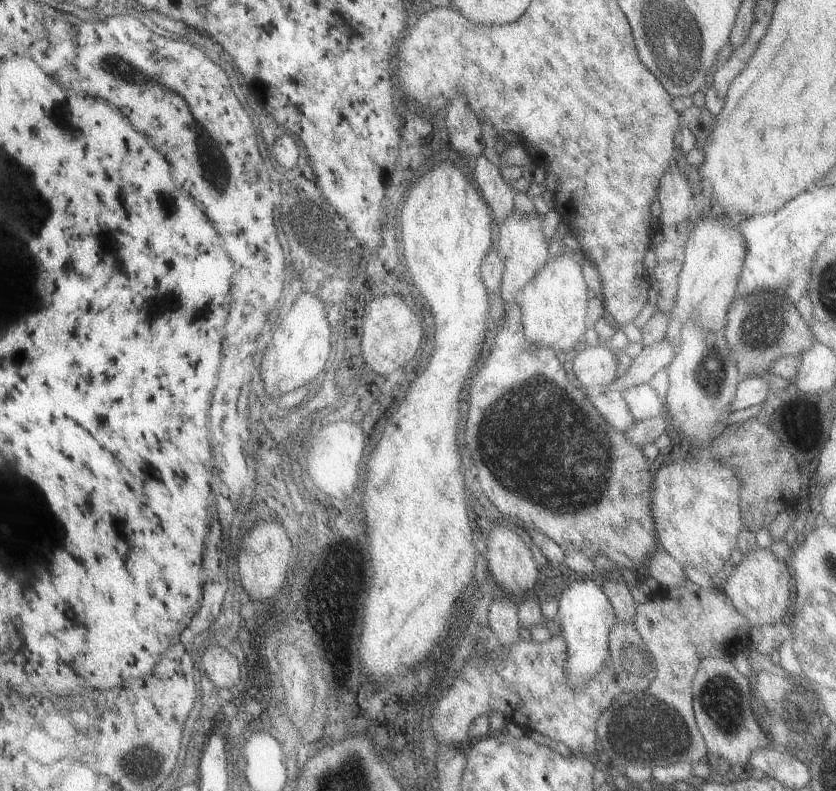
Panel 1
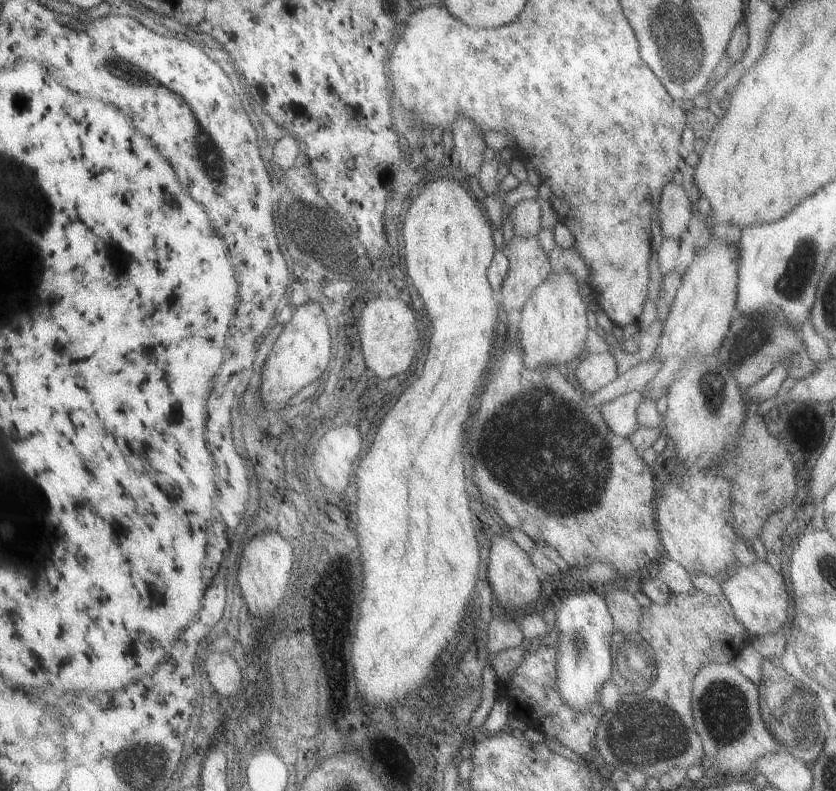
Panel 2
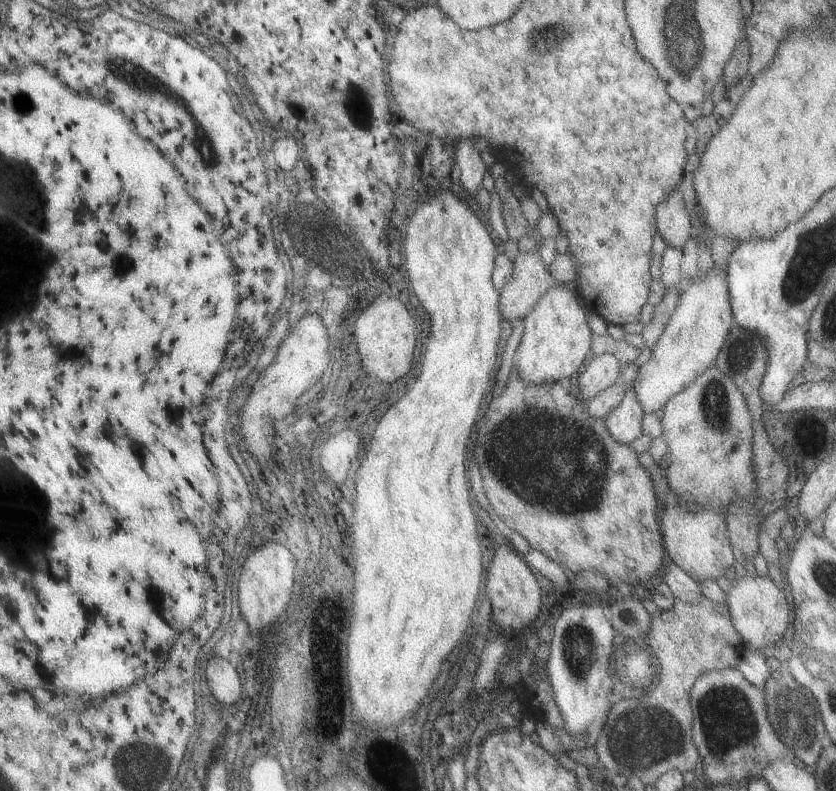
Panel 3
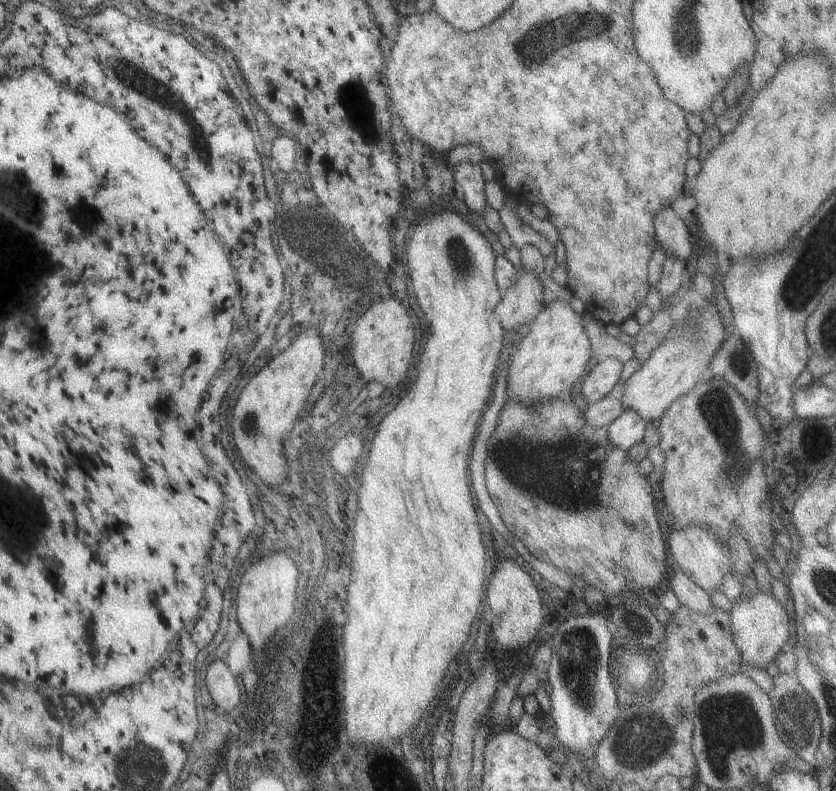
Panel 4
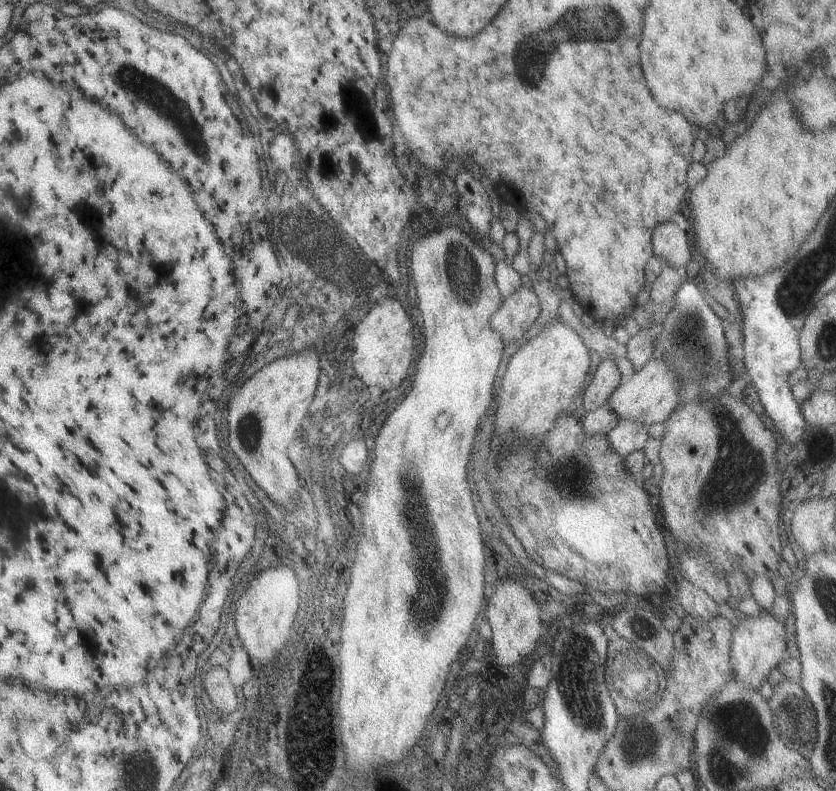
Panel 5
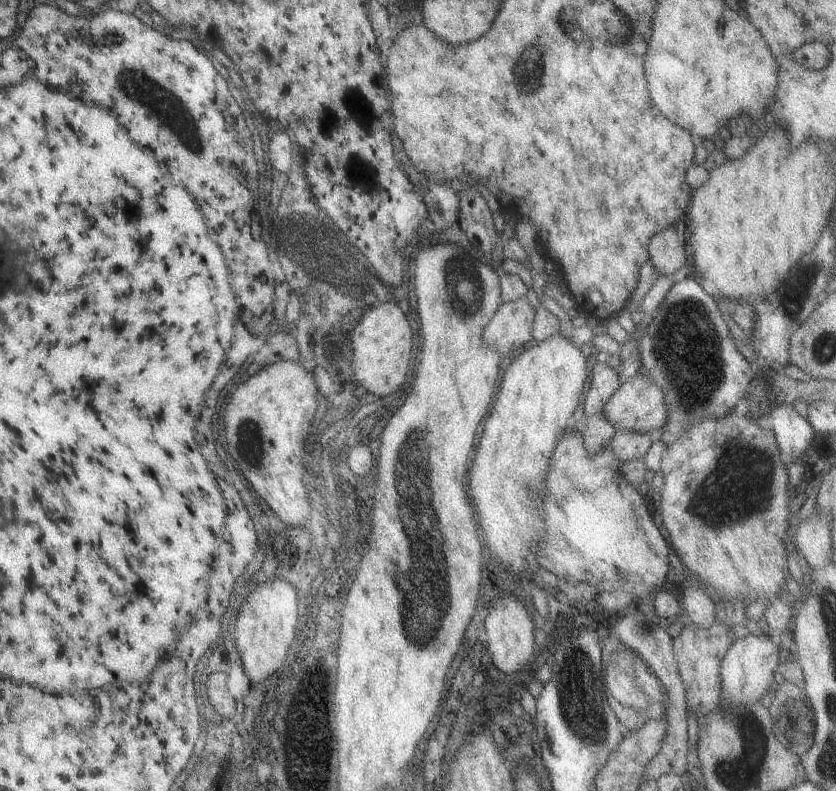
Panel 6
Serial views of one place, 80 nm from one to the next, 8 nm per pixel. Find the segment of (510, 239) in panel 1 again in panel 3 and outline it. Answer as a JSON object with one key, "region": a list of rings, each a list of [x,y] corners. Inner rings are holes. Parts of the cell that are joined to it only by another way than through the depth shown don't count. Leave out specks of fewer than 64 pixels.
{"region":[[[518,250],[511,266],[511,277],[498,291],[497,310],[507,322],[521,320],[539,300],[541,292],[555,284],[538,252]]]}

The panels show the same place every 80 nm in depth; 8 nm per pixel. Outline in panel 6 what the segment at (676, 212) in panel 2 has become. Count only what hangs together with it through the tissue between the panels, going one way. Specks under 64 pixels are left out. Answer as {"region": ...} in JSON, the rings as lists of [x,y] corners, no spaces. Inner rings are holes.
{"region":[[[676,224],[665,228],[663,232],[657,232],[653,240],[649,240],[647,252],[649,256],[647,262],[657,271],[661,277],[672,275],[685,264],[685,242],[677,240],[676,235],[680,227]]]}

